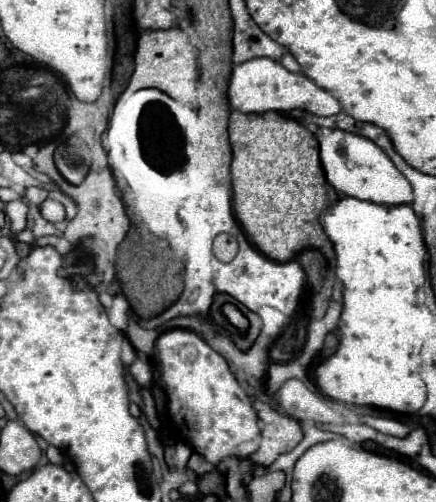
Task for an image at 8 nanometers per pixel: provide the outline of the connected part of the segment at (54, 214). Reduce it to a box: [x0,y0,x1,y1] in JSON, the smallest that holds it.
[41,200,65,222]

